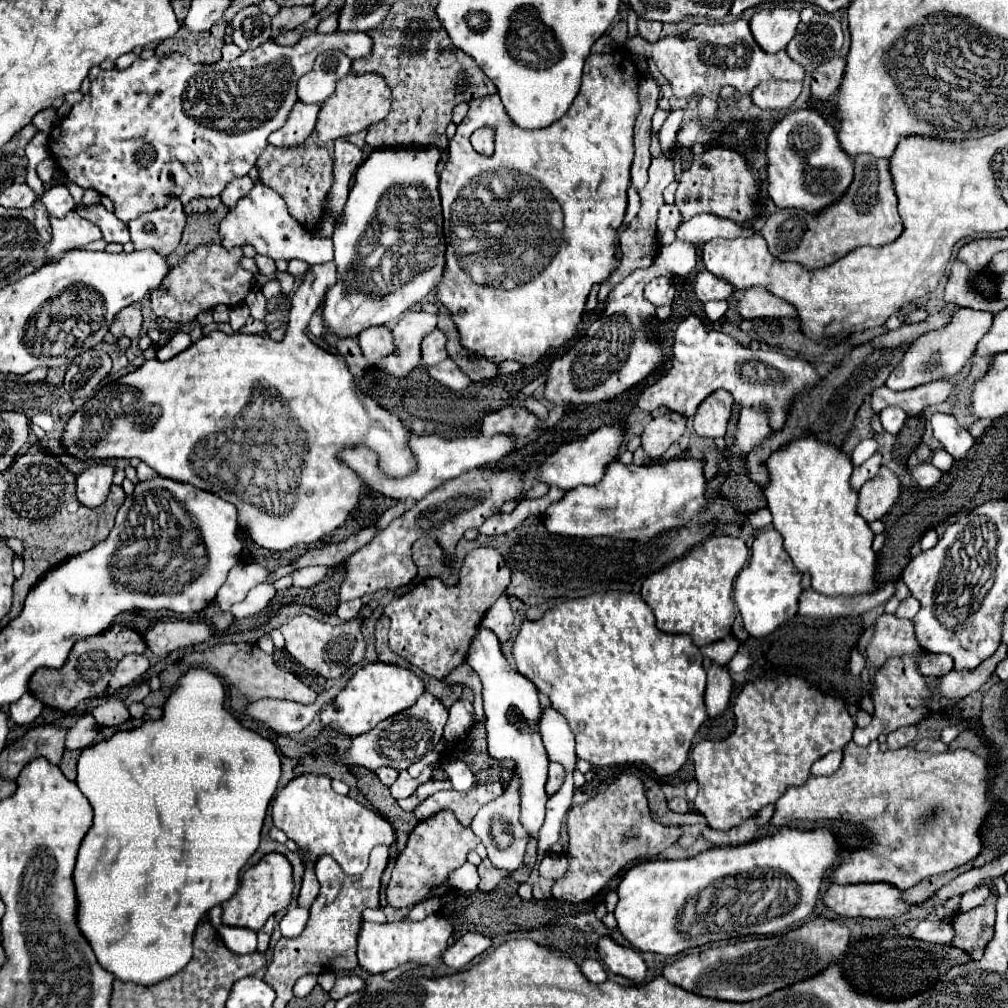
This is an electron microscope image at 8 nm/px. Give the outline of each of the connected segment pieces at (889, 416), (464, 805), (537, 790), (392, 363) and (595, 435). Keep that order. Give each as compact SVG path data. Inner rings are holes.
M885 407L881 413L879 413L879 419L881 419L881 425L887 433L891 435L897 435L901 431L901 421L905 421L905 413L903 409L899 407Z
M491 783L491 785L473 785L469 791L459 793L455 789L451 791L439 791L435 795L431 795L429 799L425 799L415 811L413 815L417 817L417 821L423 821L427 817L433 817L435 813L447 809L453 811L455 817L459 819L460 823L471 825L473 817L477 815L477 811L493 801L495 797L499 797L499 793L503 791L501 783Z
M479 625L479 633L475 633L475 641L471 643L471 653L467 655L467 663L475 669L481 679L483 691L483 709L487 717L487 741L489 755L507 755L515 761L515 771L521 777L521 817L523 825L531 835L537 835L545 821L545 783L547 783L547 751L541 741L539 721L541 721L541 703L537 687L517 669L513 669L501 653L499 641L493 631ZM519 721L519 723L515 723Z
M407 311L393 327L393 351L377 367L395 379L405 377L421 361L419 345L423 333L433 329L437 329L437 315Z
M601 427L587 437L579 437L575 441L569 441L561 445L553 455L545 459L541 465L541 479L551 485L551 487L561 487L561 489L573 489L579 485L595 485L603 479L607 467L615 457L619 455L619 447L625 441L625 431L619 427Z

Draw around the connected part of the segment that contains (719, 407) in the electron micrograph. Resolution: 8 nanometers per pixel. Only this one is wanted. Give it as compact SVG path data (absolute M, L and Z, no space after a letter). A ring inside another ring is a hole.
M719 389L711 393L697 409L695 419L693 419L693 429L699 437L709 437L709 439L719 439L725 437L727 423L731 417L731 405L733 397L731 393Z

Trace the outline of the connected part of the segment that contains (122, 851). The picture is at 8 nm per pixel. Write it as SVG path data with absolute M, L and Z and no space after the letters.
M203 667L189 669L181 679L175 693L169 695L163 719L159 721L147 721L139 729L131 731L119 731L109 741L97 743L85 751L81 751L79 763L77 763L77 785L81 793L89 799L95 819L93 827L85 835L77 865L75 865L75 889L79 899L79 911L77 911L77 923L83 935L89 939L99 963L111 971L121 981L133 981L139 985L153 985L155 981L163 981L175 973L179 973L193 957L193 933L199 923L199 919L215 905L225 903L239 887L239 871L249 861L249 857L259 847L259 835L263 827L263 819L269 807L269 801L277 789L277 781L281 777L281 757L275 749L275 745L269 739L263 739L255 731L245 729L233 715L225 709L225 689L217 675Z

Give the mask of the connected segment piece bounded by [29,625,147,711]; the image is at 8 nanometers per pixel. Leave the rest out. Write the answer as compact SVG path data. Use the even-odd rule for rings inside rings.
M113 625L111 629L95 635L81 639L73 645L65 665L61 669L47 669L41 667L37 669L31 679L29 679L29 693L39 697L49 707L61 709L61 711L71 711L75 709L83 699L91 697L101 697L107 689L107 683L111 679L111 671L115 665L129 653L143 653L147 647L143 645L143 637L135 633L133 629Z

